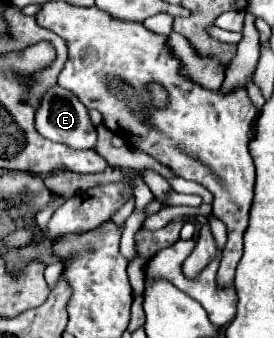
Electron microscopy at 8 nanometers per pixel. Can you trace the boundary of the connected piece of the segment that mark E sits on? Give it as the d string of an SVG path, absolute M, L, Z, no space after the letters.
M61 85L51 87L41 97L41 105L35 111L35 127L45 139L65 143L73 149L93 149L97 143L97 131L87 115L85 105L75 97L75 93L71 93L69 89L63 89Z

